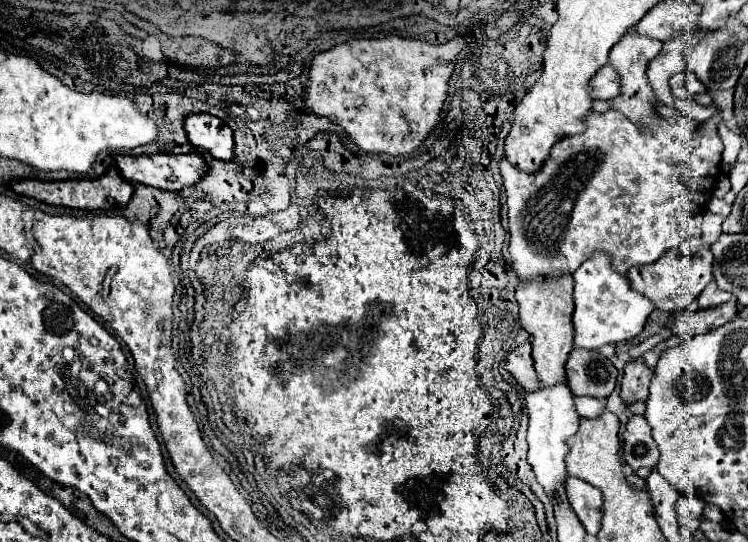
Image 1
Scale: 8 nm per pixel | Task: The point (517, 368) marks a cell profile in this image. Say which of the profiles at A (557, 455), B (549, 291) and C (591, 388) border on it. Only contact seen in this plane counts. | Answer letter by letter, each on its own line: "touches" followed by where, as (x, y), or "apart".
A: touches (529, 390)
B: touches (533, 364)
C: apart

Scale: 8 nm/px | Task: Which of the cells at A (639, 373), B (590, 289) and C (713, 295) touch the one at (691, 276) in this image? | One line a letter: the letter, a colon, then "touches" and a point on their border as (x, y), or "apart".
A: apart
B: touches (638, 292)
C: touches (701, 291)

